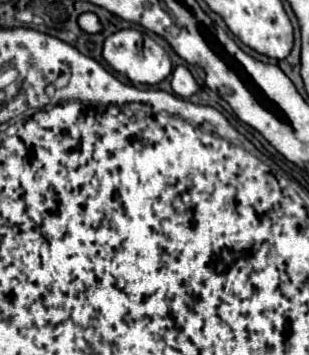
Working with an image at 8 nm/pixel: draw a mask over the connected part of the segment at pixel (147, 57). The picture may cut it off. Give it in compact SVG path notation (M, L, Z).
M123 29L105 39L103 45L103 59L117 71L125 73L133 83L143 83L143 85L157 85L171 73L171 61L169 55L161 45L157 45L149 35L135 31L135 29Z

